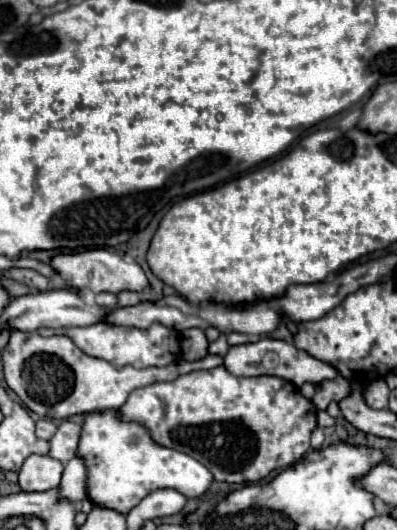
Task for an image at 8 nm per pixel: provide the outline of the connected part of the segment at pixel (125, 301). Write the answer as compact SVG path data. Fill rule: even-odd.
M119 292L119 294L117 294L117 298L119 298L119 302L117 302L117 308L135 306L135 304L139 304L139 302L143 300L139 292Z

